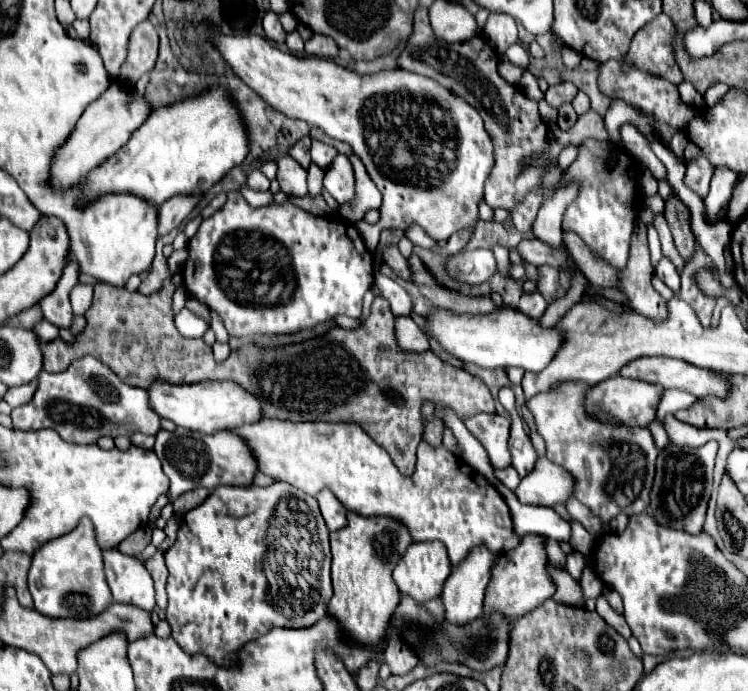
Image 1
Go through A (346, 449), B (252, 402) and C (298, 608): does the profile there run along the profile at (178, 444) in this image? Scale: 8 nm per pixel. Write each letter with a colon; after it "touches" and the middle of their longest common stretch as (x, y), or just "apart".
A: touches (250, 449)
B: touches (204, 432)
C: touches (231, 485)

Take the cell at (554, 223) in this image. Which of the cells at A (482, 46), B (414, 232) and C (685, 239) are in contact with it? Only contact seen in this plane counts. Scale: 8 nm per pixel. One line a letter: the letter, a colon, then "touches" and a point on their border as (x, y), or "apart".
A: touches (536, 216)
B: apart
C: apart

